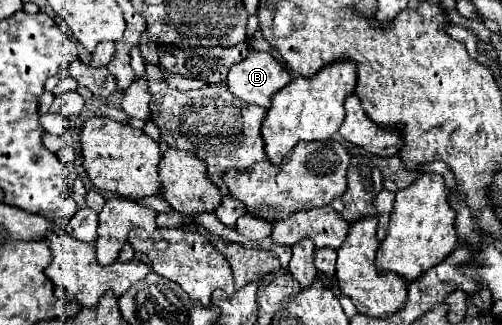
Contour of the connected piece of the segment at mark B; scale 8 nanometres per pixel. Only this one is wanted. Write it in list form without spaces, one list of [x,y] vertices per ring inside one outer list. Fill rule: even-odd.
[[[250,50],[242,62],[230,68],[226,84],[230,92],[246,104],[268,108],[272,94],[284,88],[290,80],[288,70],[274,56]]]

